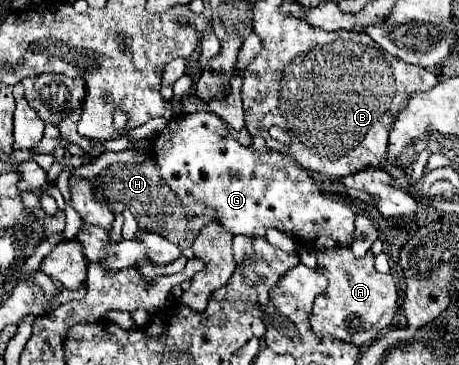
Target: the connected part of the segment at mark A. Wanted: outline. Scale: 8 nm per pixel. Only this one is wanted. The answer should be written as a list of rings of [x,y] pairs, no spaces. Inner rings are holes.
[[[349,248],[317,250],[317,270],[323,270],[329,286],[315,298],[311,326],[317,334],[331,334],[355,346],[371,344],[393,320],[397,312],[397,288],[391,274],[381,274],[373,266],[373,252],[355,258]]]

